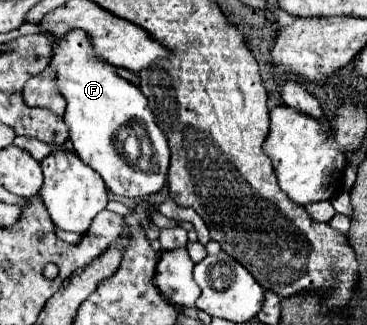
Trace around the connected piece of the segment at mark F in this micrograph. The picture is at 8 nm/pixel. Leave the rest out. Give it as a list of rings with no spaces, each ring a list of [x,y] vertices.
[[[71,31],[63,39],[55,39],[55,55],[51,59],[51,67],[57,71],[55,85],[67,99],[65,109],[65,123],[69,125],[69,139],[75,147],[75,153],[93,167],[101,179],[105,181],[105,187],[121,197],[129,199],[143,199],[157,191],[161,191],[167,185],[167,171],[169,171],[169,145],[165,133],[157,127],[155,115],[149,109],[149,103],[139,87],[131,85],[129,81],[117,77],[117,69],[113,65],[107,65],[99,61],[93,53],[93,47],[89,43],[89,37],[83,31]]]

